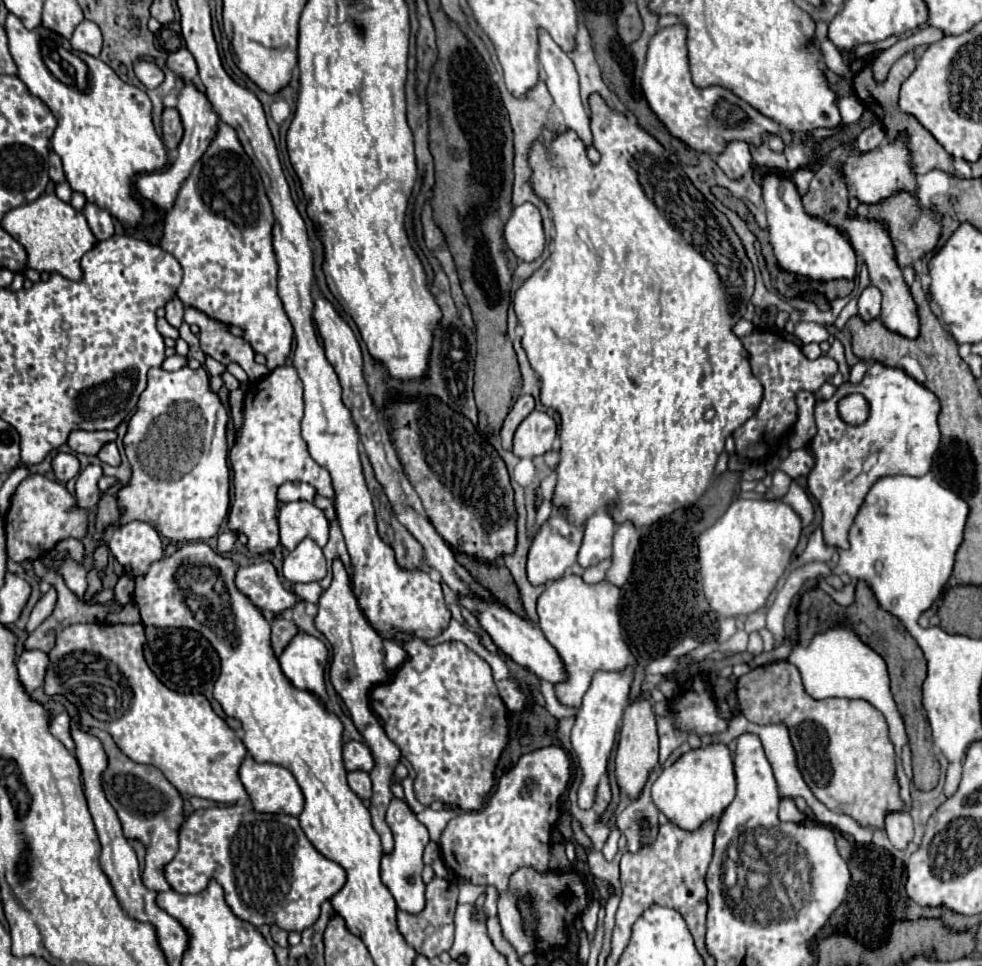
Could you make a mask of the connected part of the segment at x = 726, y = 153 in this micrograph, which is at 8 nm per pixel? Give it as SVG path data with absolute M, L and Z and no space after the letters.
M733 140L725 146L725 150L717 156L717 166L729 178L741 178L747 170L751 170L751 150L743 140Z

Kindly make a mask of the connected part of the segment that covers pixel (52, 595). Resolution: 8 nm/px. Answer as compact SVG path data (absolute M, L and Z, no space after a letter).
M51 586L49 592L35 604L35 608L33 608L33 612L31 612L31 618L29 618L29 622L27 622L27 630L29 630L29 632L33 632L33 630L53 612L55 602L57 602L57 590L55 590L55 586Z

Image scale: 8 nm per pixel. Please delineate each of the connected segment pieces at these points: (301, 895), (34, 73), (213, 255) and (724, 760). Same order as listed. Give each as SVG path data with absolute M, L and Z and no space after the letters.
M243 804L193 810L183 822L179 850L163 874L179 894L199 894L209 880L217 880L237 918L257 928L277 924L287 932L311 928L321 904L345 884L345 870L315 850L295 816L261 814Z
M9 14L5 30L11 56L19 68L17 76L57 118L51 148L63 162L69 186L107 210L129 234L135 232L145 214L143 202L135 194L135 174L157 172L167 166L163 142L151 122L149 96L123 82L99 58L73 50L67 38L43 26L27 30L17 16Z
M221 122L215 140L193 166L177 194L173 208L167 212L159 246L173 254L183 268L183 282L177 288L177 298L185 306L193 306L213 320L239 326L245 332L243 338L251 344L253 352L265 354L269 370L285 364L293 342L293 326L277 294L279 264L275 262L273 250L273 226L275 214L259 172L255 170L251 158L247 158L243 152L235 130Z
M709 744L689 750L679 756L675 764L665 768L651 788L655 806L683 830L695 830L707 818L721 816L721 812L735 798L733 756L725 744Z

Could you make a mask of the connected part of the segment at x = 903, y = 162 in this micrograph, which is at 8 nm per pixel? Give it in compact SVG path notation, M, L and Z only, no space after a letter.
M901 136L899 140L895 140L893 144L881 144L875 150L875 162L865 162L865 156L861 156L857 150L849 154L847 162L841 166L845 170L845 178L847 178L847 186L849 190L855 190L855 196L859 198L859 202L865 204L875 204L885 196L891 196L897 190L909 190L915 192L917 190L917 180L915 174L911 170L911 154L905 146L905 136Z

